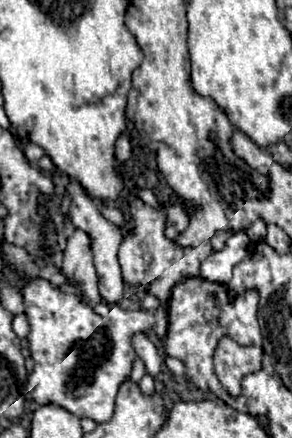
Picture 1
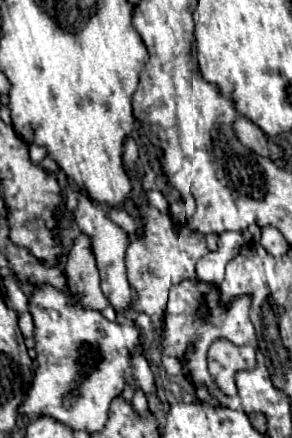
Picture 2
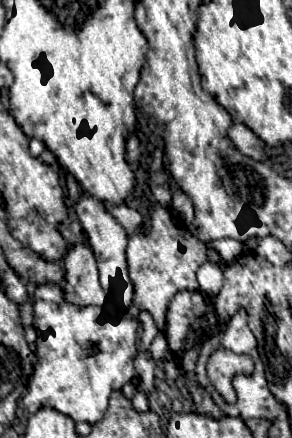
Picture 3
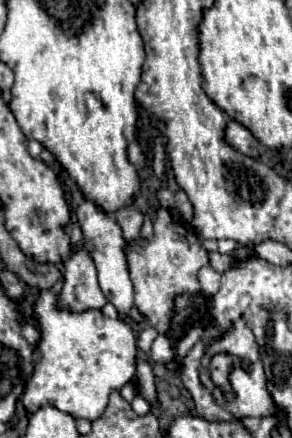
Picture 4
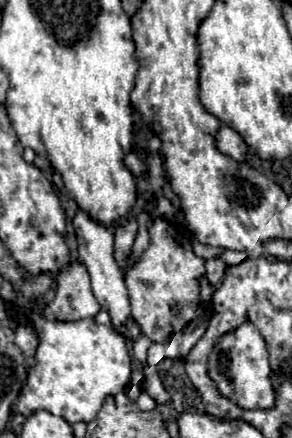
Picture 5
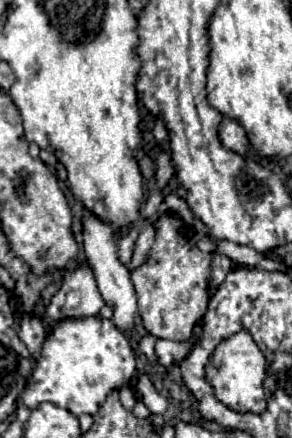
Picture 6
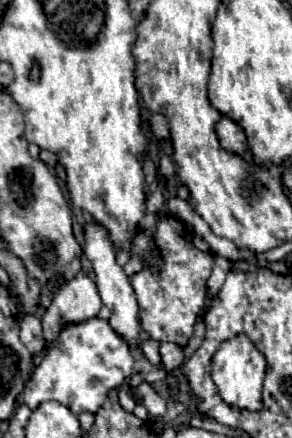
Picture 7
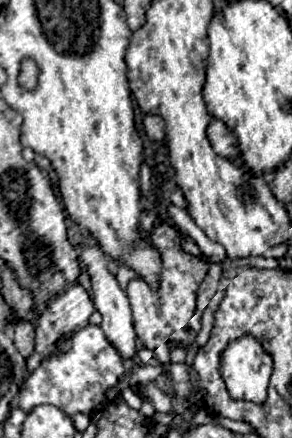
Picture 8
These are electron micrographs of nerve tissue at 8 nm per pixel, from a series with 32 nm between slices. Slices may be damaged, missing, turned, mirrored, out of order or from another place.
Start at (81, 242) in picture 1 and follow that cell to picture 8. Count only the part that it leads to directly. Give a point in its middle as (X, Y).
(68, 313)

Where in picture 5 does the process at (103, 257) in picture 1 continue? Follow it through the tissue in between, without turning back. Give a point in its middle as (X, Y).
(96, 242)

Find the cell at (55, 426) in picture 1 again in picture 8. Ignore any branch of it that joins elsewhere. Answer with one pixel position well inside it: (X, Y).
(47, 434)

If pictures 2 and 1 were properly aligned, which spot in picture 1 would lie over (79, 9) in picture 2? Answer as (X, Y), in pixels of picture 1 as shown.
(74, 9)

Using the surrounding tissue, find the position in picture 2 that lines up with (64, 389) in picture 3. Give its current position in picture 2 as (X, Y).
(63, 396)

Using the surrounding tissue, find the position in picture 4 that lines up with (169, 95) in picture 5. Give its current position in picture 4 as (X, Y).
(174, 89)

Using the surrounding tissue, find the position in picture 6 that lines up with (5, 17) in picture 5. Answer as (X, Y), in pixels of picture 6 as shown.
(10, 11)

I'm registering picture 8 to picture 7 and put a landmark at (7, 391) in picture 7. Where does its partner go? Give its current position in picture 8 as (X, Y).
(1, 396)

